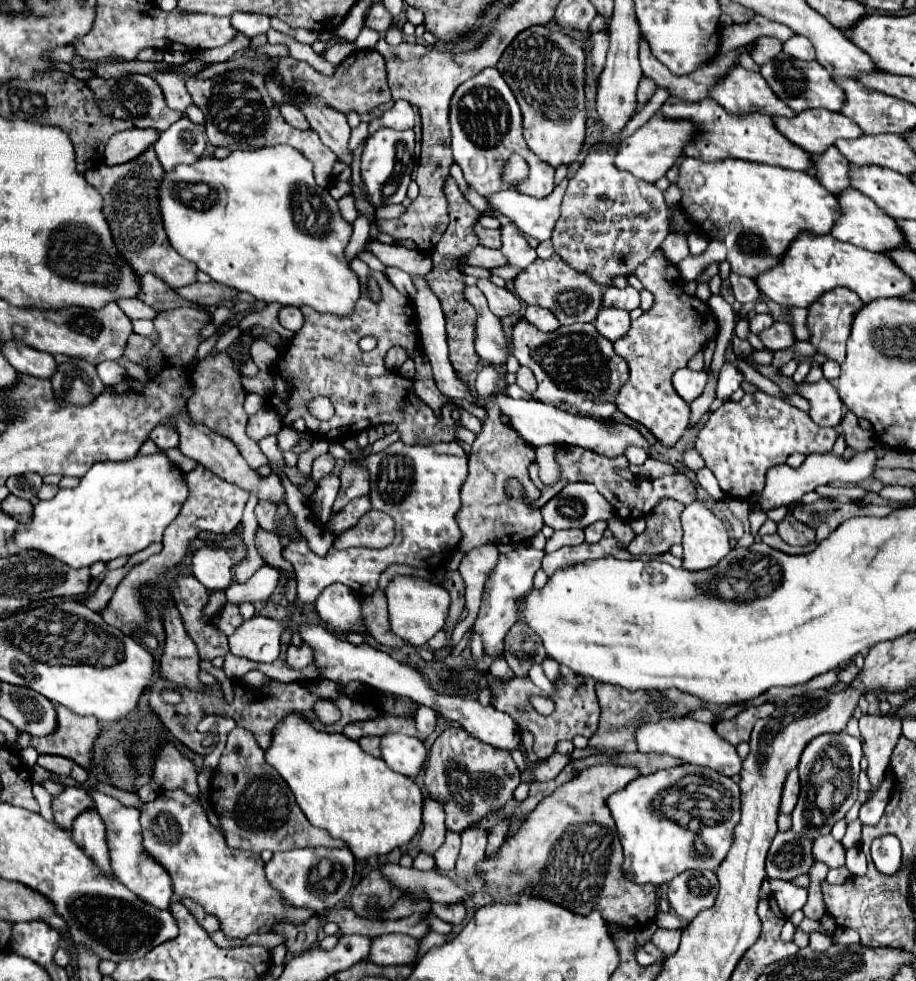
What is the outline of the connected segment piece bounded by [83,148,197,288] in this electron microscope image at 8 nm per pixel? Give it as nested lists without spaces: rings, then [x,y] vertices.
[[[153,148],[139,154],[135,160],[129,160],[129,164],[97,166],[93,170],[87,170],[83,176],[103,196],[103,214],[111,228],[113,242],[119,254],[129,262],[129,266],[139,278],[151,272],[159,276],[169,288],[181,288],[195,282],[197,266],[185,260],[179,252],[175,252],[163,228],[159,208],[159,186],[165,176],[165,170],[161,168]]]

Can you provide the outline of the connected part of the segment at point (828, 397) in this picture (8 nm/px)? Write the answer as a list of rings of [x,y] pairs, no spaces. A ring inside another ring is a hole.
[[[821,378],[815,384],[801,384],[799,394],[811,402],[809,416],[819,426],[835,426],[843,418],[843,400],[829,380]]]

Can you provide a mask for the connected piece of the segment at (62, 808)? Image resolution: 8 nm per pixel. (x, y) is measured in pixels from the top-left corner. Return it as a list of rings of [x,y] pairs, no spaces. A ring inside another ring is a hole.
[[[63,788],[61,794],[53,796],[53,814],[55,822],[61,824],[63,830],[71,828],[71,822],[81,814],[85,808],[93,808],[93,800],[79,788]]]

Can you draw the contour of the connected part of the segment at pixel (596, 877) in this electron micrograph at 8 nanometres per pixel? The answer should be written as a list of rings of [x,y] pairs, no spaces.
[[[593,766],[543,798],[499,852],[479,868],[489,884],[493,900],[515,900],[519,892],[529,892],[553,900],[577,914],[599,910],[607,924],[635,928],[649,924],[655,916],[653,884],[639,886],[623,874],[623,848],[615,832],[615,820],[607,808],[607,798],[639,776],[629,766]]]

